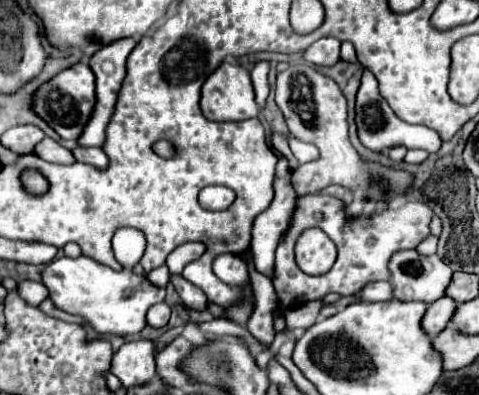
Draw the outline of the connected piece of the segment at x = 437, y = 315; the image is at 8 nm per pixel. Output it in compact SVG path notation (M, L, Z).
M445 296L443 300L437 300L435 304L429 304L429 308L423 316L423 330L431 338L435 338L441 330L447 328L447 324L451 322L455 310L457 310L457 302L449 296Z

